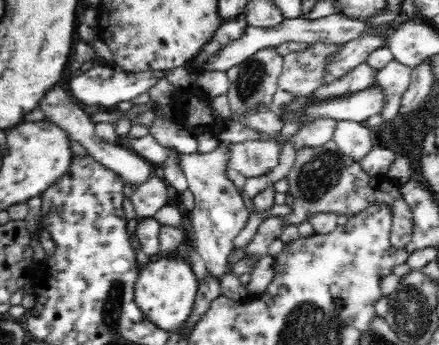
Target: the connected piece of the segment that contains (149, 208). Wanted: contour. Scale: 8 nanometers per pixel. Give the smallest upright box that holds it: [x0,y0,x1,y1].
[132,177,169,218]

